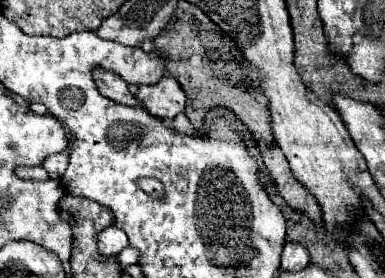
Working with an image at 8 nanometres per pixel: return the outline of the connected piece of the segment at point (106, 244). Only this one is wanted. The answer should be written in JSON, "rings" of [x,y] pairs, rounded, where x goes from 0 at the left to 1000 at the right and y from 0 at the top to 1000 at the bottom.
{"rings":[[[288,813],[257,849],[257,899],[273,914],[309,914],[330,885],[330,849],[319,827]]]}

